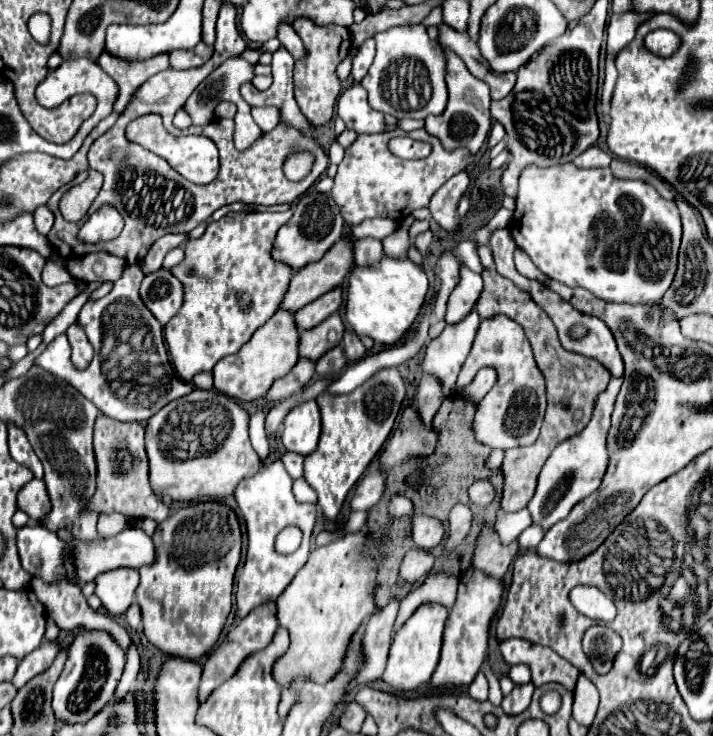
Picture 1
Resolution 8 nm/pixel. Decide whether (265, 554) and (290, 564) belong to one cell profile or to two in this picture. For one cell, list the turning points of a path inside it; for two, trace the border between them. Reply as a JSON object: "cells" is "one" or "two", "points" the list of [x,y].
{"cells":"one","points":[[278,562]]}

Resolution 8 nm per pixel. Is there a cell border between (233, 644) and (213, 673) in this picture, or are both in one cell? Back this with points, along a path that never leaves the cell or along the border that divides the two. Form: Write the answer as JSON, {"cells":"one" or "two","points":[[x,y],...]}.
{"cells":"one","points":[[221,659]]}

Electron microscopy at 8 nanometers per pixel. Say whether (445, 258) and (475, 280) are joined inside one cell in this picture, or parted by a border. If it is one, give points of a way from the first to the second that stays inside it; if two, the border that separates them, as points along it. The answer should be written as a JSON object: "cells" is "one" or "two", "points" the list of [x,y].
{"cells":"two","points":[[445,320],[449,296],[452,294],[452,291],[454,291],[454,289],[459,285],[460,282],[461,266]]}

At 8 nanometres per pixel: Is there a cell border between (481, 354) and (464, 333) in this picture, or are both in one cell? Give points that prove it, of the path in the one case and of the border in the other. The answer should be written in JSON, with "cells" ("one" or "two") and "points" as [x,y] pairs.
{"cells":"two","points":[[458,391],[457,378],[472,350],[481,320]]}

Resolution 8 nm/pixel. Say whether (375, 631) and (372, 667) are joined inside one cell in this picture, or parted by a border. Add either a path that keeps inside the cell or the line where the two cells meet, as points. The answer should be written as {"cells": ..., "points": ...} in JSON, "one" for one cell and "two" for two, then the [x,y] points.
{"cells":"one","points":[[370,649]]}

